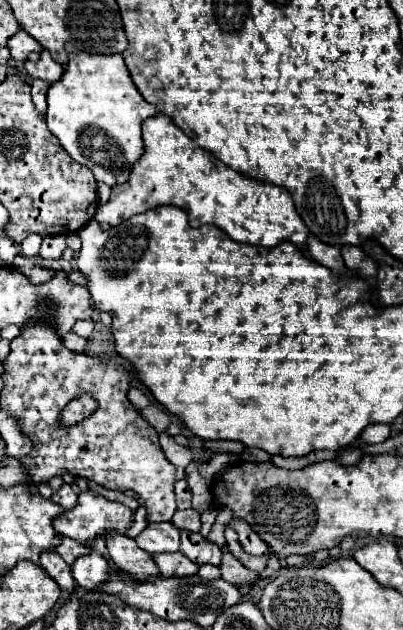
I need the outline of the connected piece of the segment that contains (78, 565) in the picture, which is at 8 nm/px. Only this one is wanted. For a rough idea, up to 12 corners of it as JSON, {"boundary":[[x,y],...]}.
{"boundary":[[97,552],[71,566],[77,586],[95,588],[107,578],[107,560]]}

